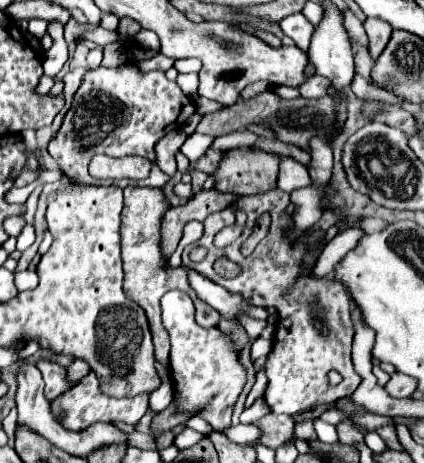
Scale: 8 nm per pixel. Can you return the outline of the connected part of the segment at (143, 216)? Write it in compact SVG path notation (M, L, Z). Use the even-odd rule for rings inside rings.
M128 186L124 188L124 210L122 210L122 260L124 260L124 294L134 300L136 304L140 304L140 308L144 308L146 316L148 316L148 326L152 332L152 340L154 340L154 348L156 348L156 360L168 368L168 352L170 352L170 344L168 344L168 332L162 326L162 318L160 318L160 298L164 296L164 292L168 290L182 290L186 292L192 300L194 306L198 308L198 320L200 326L204 328L214 328L218 326L220 314L208 306L206 302L202 302L196 292L190 288L188 278L186 278L186 270L180 268L170 268L170 266L162 266L162 254L160 254L160 218L164 216L164 212L168 210L168 204L164 202L164 194L160 188L134 188Z

